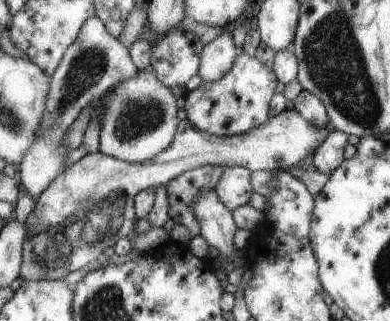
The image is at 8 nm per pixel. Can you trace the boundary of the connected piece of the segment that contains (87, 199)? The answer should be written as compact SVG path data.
M294 108L292 110L281 110L279 114L272 116L272 118L267 120L265 124L261 124L261 126L257 126L256 128L251 128L248 132L230 136L209 135L207 132L193 128L193 125L191 125L185 119L181 120L180 125L176 128L176 135L175 139L172 141L172 144L169 144L169 147L165 148L163 152L159 152L159 154L155 154L155 156L150 156L150 159L143 160L143 162L127 163L109 156L104 156L98 151L87 153L86 156L81 158L81 160L77 160L75 164L71 164L69 168L65 168L65 170L63 170L63 172L61 172L57 178L53 178L53 182L51 182L51 184L36 197L35 208L33 208L33 210L31 210L31 214L25 218L27 221L26 224L28 234L22 246L22 260L20 265L20 273L17 276L17 279L20 279L21 283L39 280L65 280L65 276L67 276L70 272L77 270L89 262L99 258L99 254L101 252L103 253L106 249L109 249L110 247L112 248L117 243L117 240L120 240L123 236L127 236L127 234L129 234L129 230L131 230L131 226L133 225L133 220L135 218L135 197L141 190L147 188L155 189L157 186L163 186L163 184L167 184L169 180L176 179L176 177L181 175L183 172L204 165L221 167L237 166L247 168L249 171L278 170L287 169L289 166L299 166L300 161L303 160L303 158L307 158L307 156L312 155L315 148L317 148L317 146L319 146L319 144L321 144L321 142L323 142L323 140L325 140L325 138L327 138L327 136L334 131L335 130L329 125L325 126L325 128L315 128L311 122L306 120L304 113L298 112L297 109Z

